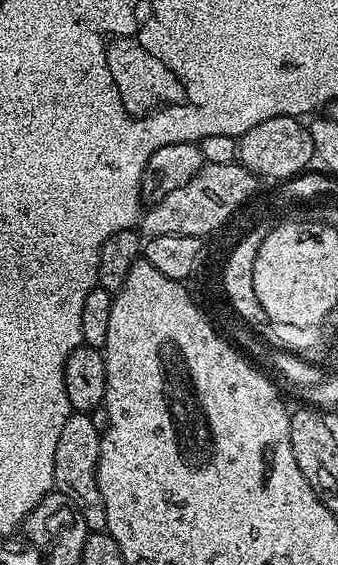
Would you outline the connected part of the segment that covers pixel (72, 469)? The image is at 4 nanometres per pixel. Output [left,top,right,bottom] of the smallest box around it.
[53,413,107,532]

